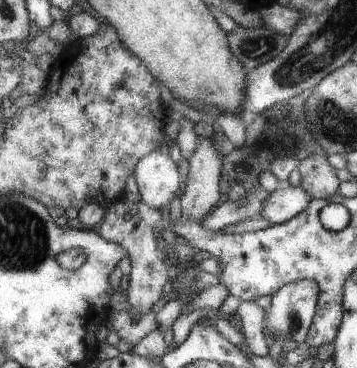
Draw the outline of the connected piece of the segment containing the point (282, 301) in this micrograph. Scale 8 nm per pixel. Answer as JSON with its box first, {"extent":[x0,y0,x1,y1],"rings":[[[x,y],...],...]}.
{"extent":[265,279,321,344],"rings":[[[302,279],[293,282],[272,297],[272,304],[266,309],[267,322],[265,323],[270,334],[282,342],[295,340],[298,344],[305,343],[314,324],[321,298],[321,286],[318,281]]]}

